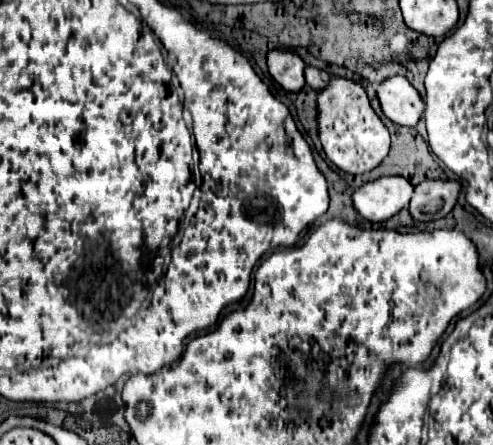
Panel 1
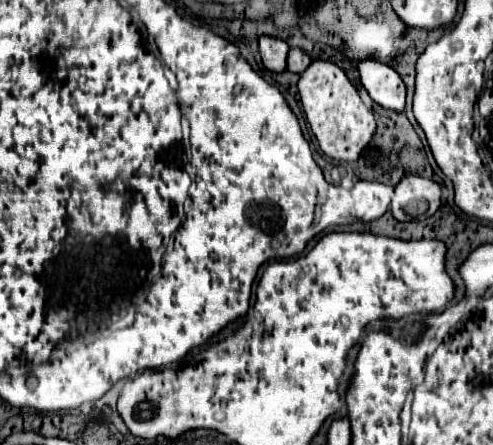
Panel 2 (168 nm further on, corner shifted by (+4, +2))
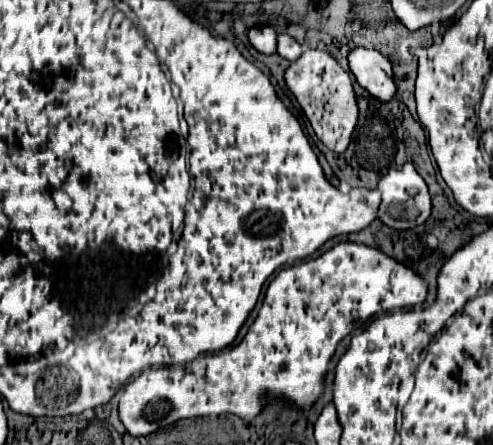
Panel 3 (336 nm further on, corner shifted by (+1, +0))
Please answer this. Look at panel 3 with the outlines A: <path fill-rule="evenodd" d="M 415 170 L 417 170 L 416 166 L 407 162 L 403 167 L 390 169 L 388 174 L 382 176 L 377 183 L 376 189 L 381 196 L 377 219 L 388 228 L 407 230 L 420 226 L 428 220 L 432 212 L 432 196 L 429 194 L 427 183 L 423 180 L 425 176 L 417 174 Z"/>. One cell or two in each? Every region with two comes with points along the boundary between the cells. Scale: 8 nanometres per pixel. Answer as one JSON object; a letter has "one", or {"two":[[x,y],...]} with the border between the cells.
{"A":"one"}

